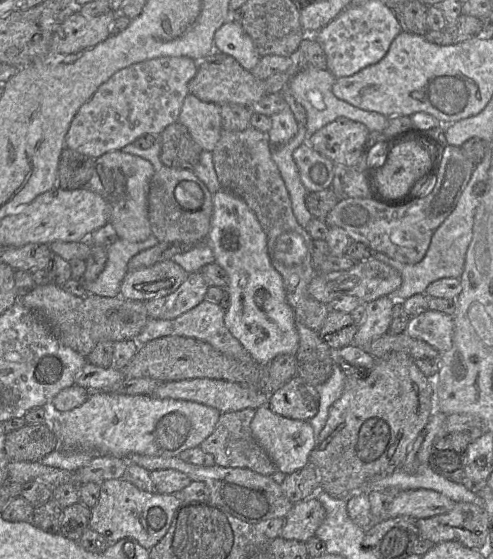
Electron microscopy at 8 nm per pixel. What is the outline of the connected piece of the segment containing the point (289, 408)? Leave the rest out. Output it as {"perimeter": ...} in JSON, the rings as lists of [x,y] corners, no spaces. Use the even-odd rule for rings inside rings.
{"perimeter":[[[294,376],[269,395],[267,406],[283,417],[310,421],[319,410],[320,396],[314,386]]]}

